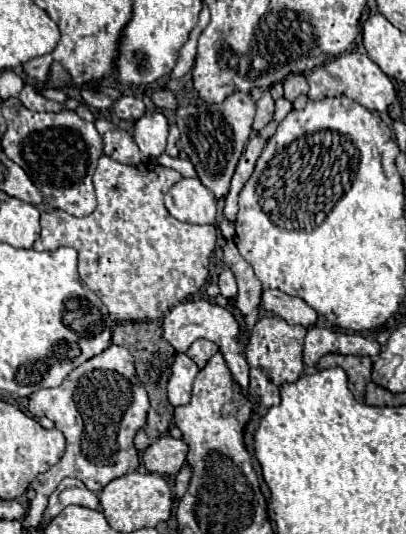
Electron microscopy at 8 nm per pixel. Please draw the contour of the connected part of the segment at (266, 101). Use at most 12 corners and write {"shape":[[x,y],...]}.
{"shape":[[263,92],[257,100],[253,128],[261,130],[273,120],[273,98]]}

